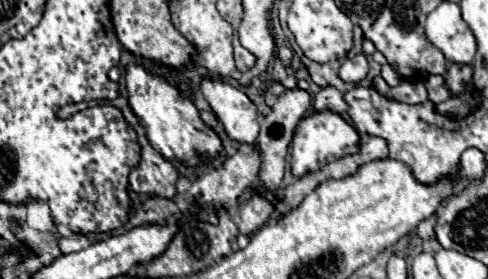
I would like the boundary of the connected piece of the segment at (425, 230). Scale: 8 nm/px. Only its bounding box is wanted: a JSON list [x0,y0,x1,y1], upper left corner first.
[415,216,437,240]

